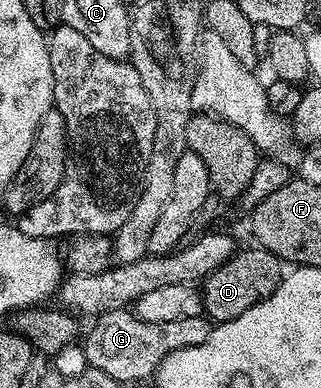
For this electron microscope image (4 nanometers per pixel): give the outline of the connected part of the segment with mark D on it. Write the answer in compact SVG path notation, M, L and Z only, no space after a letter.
M252 245L249 251L237 250L235 255L231 255L223 265L214 269L202 280L203 314L213 324L225 323L234 317L242 317L242 313L246 313L246 309L258 305L266 297L270 297L270 293L274 293L274 289L278 289L280 280L284 278L285 274L281 259L274 253L264 250L263 247Z

